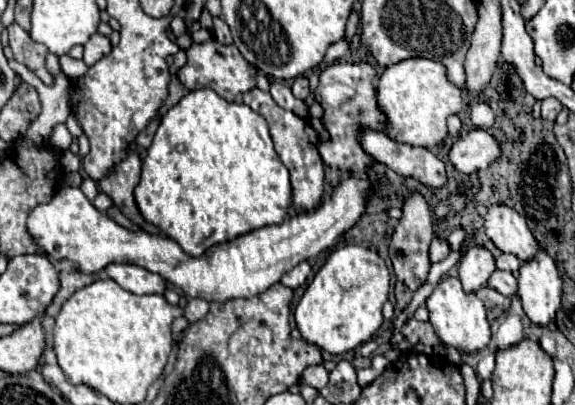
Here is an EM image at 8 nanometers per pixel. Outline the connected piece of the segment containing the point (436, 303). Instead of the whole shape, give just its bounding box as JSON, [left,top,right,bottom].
[426,277,490,353]

